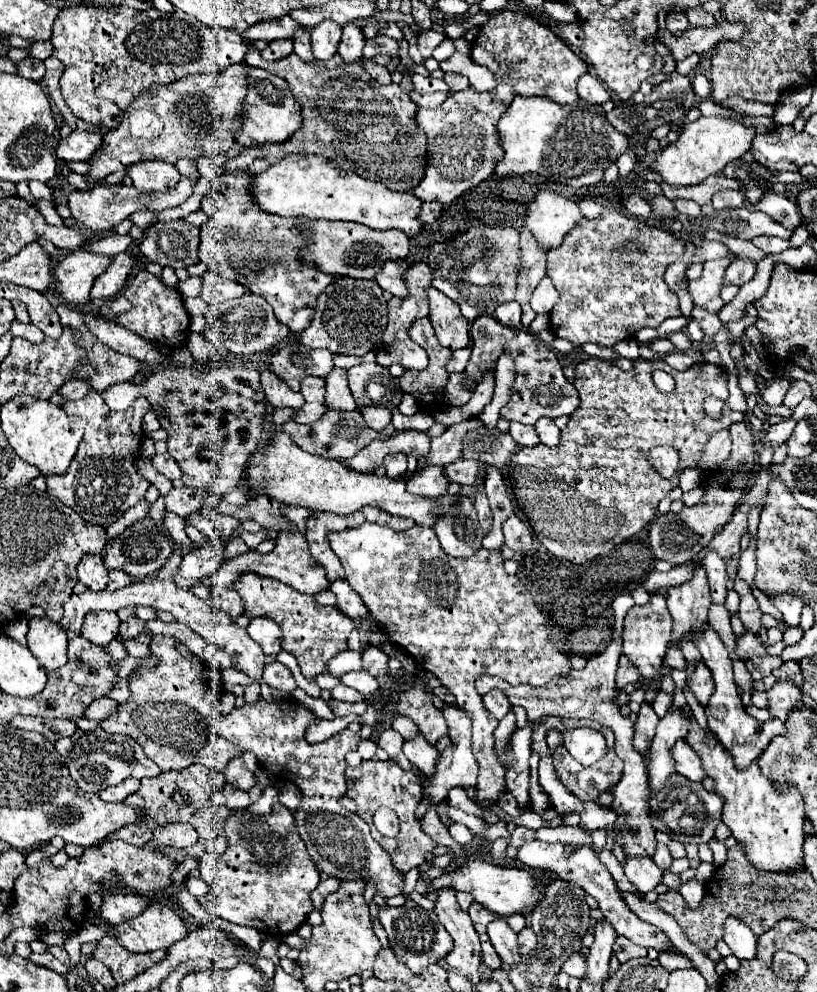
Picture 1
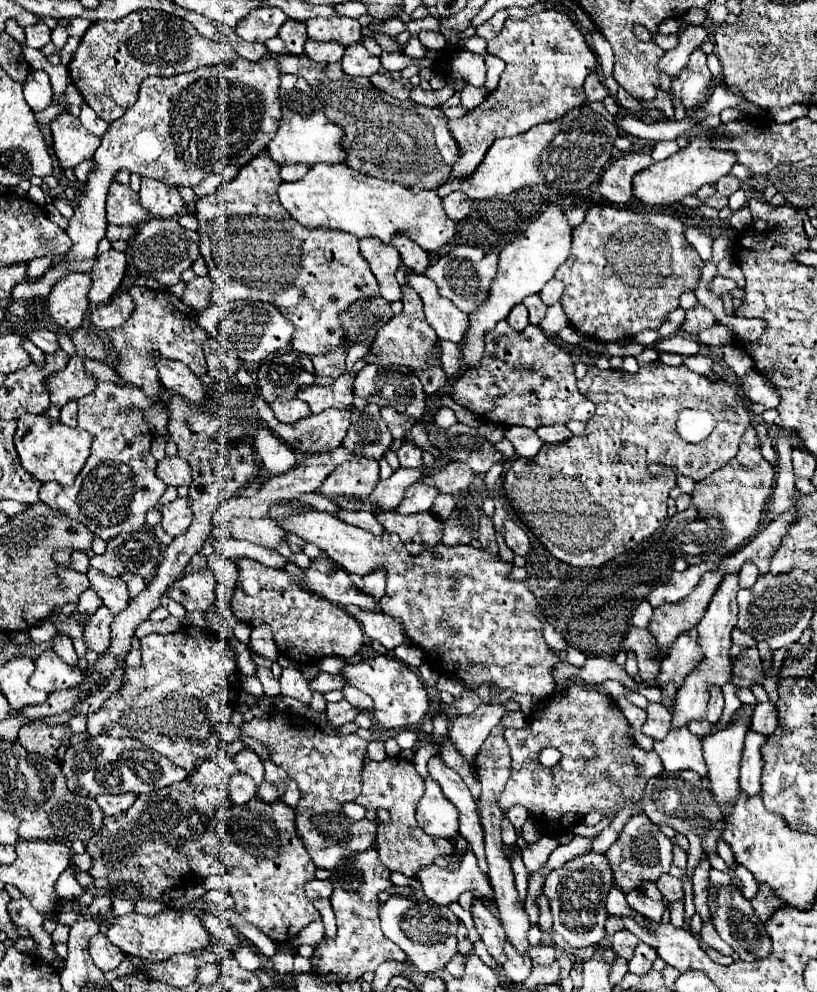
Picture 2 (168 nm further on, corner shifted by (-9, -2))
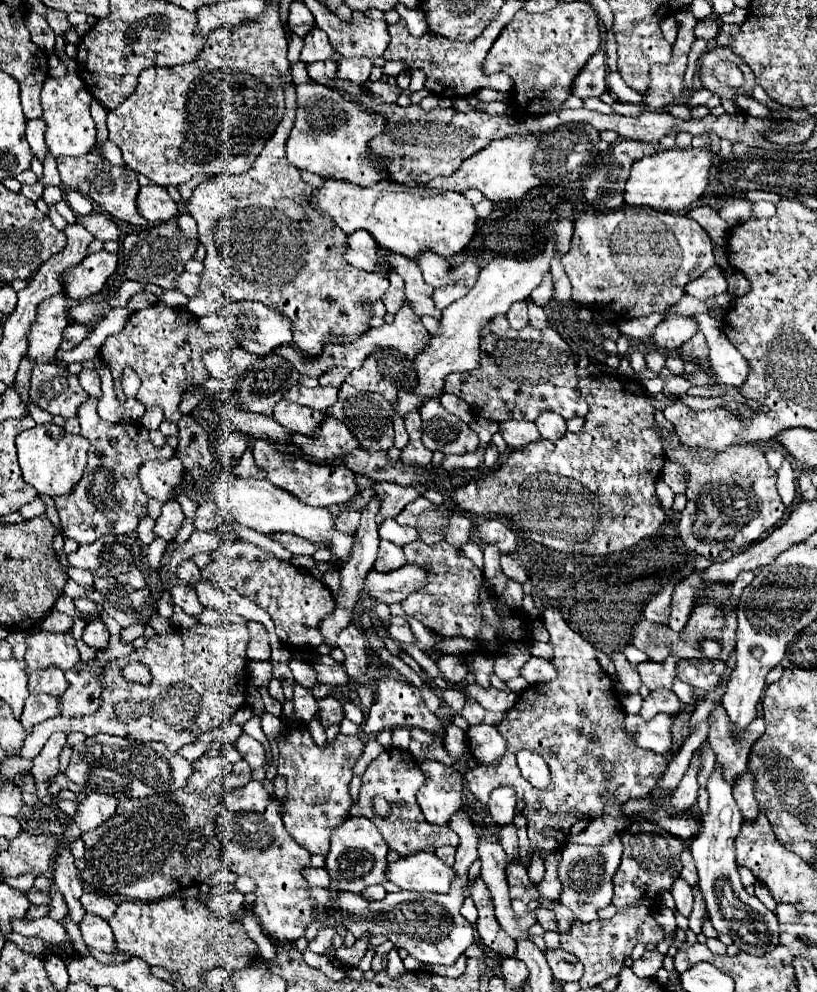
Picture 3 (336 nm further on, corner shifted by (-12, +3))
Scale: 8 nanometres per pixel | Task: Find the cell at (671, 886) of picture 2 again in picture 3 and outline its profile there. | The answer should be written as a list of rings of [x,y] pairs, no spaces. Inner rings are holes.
[[[678,878],[672,886],[672,896],[674,896],[674,902],[676,902],[676,908],[682,916],[690,916],[692,912],[692,902],[694,902],[694,896],[692,896],[692,888],[688,886],[686,880]]]

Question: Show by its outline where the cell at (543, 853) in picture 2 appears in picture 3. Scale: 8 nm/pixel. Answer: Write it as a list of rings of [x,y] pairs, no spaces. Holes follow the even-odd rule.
[[[620,836],[614,838],[614,842],[610,842],[610,846],[592,848],[592,846],[570,844],[568,850],[564,850],[564,858],[558,868],[558,878],[566,892],[560,892],[560,902],[564,906],[568,906],[578,920],[590,922],[590,920],[598,918],[596,910],[606,908],[612,902],[612,876],[618,870],[620,856],[622,856]],[[578,874],[586,874],[586,876],[578,876]]]

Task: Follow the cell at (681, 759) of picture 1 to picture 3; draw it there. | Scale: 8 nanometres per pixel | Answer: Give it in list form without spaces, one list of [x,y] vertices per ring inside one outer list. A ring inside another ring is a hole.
[[[638,714],[624,716],[624,728],[636,740],[636,744],[644,750],[654,750],[662,756],[668,756],[674,744],[670,734],[672,722],[674,716],[670,714],[656,714],[652,720],[644,720]]]

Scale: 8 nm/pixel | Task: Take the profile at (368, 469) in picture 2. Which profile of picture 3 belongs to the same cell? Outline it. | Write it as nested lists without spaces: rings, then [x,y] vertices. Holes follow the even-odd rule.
[[[254,440],[252,446],[252,454],[256,460],[256,466],[266,474],[266,478],[294,494],[300,502],[310,504],[310,506],[332,506],[332,504],[344,504],[348,500],[352,500],[358,492],[356,482],[354,482],[354,472],[350,472],[346,466],[342,464],[320,464],[320,462],[308,462],[304,458],[292,456],[290,452],[280,450],[278,446],[274,446],[268,440]]]

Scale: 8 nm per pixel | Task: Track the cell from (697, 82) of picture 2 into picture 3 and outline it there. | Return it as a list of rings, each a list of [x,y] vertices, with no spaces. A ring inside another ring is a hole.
[[[706,18],[706,20],[700,20],[696,24],[696,36],[704,38],[708,44],[714,42],[714,38],[718,36],[718,30],[720,30],[718,18]]]

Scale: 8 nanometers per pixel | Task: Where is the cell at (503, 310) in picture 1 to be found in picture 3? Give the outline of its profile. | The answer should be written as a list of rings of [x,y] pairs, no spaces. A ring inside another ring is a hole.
[[[514,302],[514,306],[510,306],[506,318],[514,330],[528,326],[528,304],[526,302]]]

